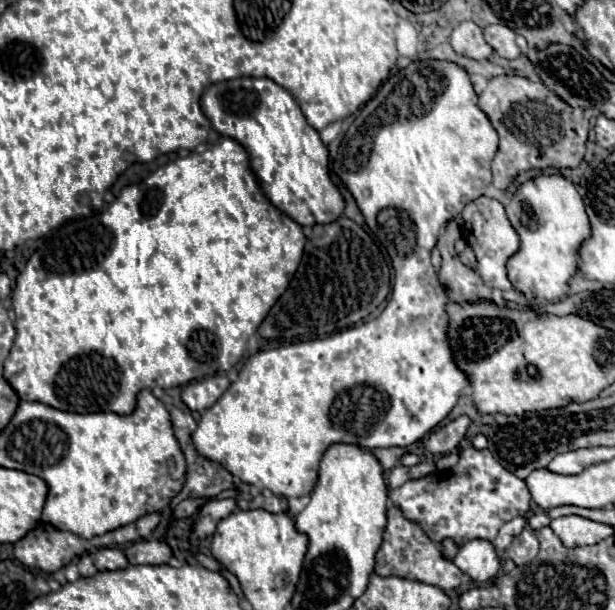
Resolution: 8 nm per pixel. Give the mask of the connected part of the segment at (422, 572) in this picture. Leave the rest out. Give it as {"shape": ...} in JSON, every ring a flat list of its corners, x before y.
{"shape":[[389,506,387,518,389,522,387,522,383,544,377,552,377,562,375,562,375,572,379,576,399,576,407,580,417,580,423,584,439,586,441,590,453,590,461,584,463,572,453,562,443,558,441,544,431,542,425,536,425,532,419,528,419,524,407,520,397,506]]}

